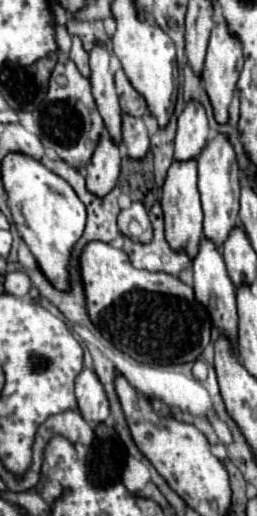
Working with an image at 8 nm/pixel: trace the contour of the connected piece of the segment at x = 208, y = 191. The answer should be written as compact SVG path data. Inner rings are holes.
M216 135L198 157L198 191L204 209L204 239L222 247L230 231L238 225L238 199L240 199L240 169L232 145L224 135Z

